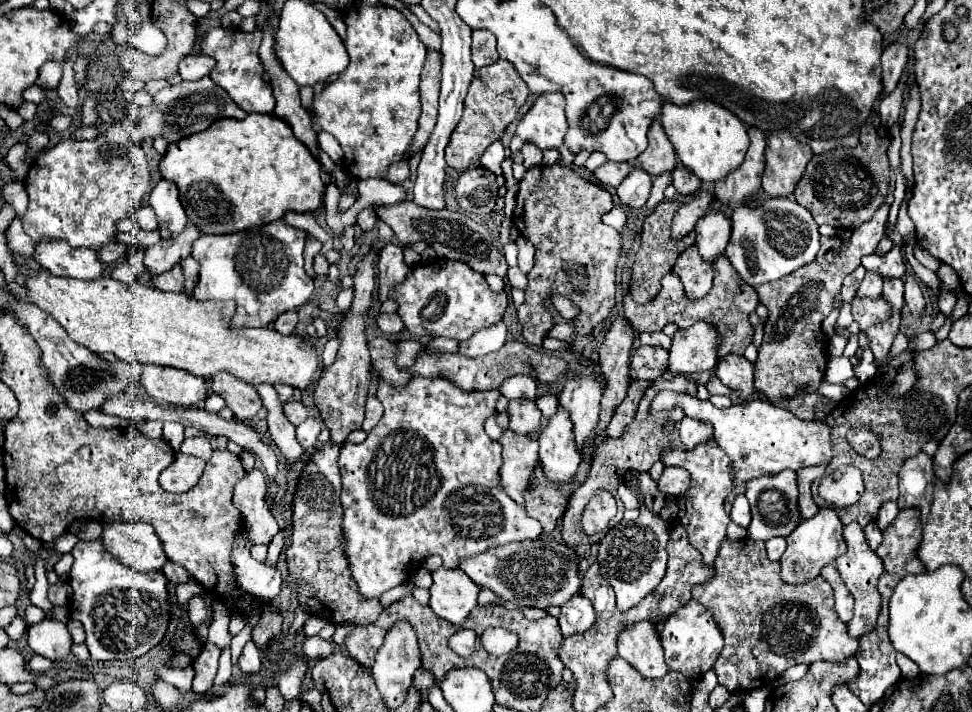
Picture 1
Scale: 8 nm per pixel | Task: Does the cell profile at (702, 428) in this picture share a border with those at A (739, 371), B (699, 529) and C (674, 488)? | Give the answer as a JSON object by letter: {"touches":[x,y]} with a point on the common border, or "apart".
{"A":"apart","B":{"touches":[696,445]},"C":"apart"}

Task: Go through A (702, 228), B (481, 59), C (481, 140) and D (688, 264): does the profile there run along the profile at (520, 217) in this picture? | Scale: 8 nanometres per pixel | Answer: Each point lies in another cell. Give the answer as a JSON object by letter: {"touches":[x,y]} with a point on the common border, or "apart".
{"A":"apart","B":"apart","C":"apart","D":"apart"}

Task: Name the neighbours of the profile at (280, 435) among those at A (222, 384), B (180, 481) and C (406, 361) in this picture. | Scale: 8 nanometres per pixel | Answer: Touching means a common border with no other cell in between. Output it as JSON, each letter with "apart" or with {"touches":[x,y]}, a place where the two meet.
{"A":{"touches":[258,396]},"B":"apart","C":"apart"}

